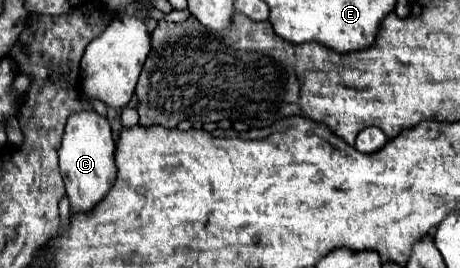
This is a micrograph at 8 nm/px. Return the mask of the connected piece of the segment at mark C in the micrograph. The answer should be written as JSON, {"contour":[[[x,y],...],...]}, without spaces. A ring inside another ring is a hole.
{"contour":[[[95,111],[71,115],[59,147],[59,171],[67,189],[71,213],[87,213],[111,189],[117,177],[115,167],[115,141],[109,121]]]}

